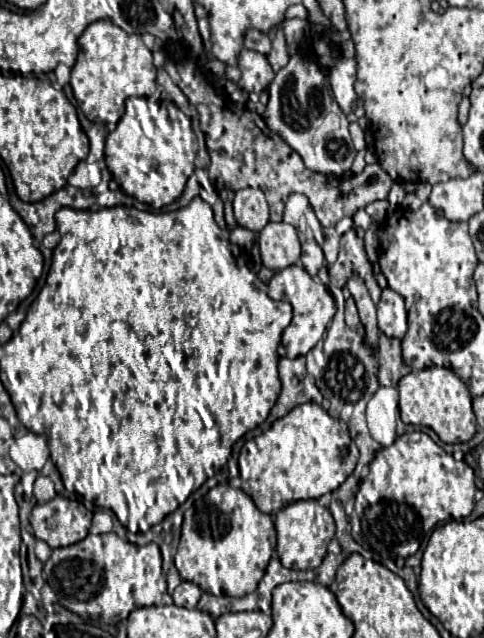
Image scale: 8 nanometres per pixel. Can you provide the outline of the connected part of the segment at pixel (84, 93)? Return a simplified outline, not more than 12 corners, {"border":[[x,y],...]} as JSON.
{"border":[[103,19],[79,39],[79,109],[117,123],[151,85],[151,51]]}

